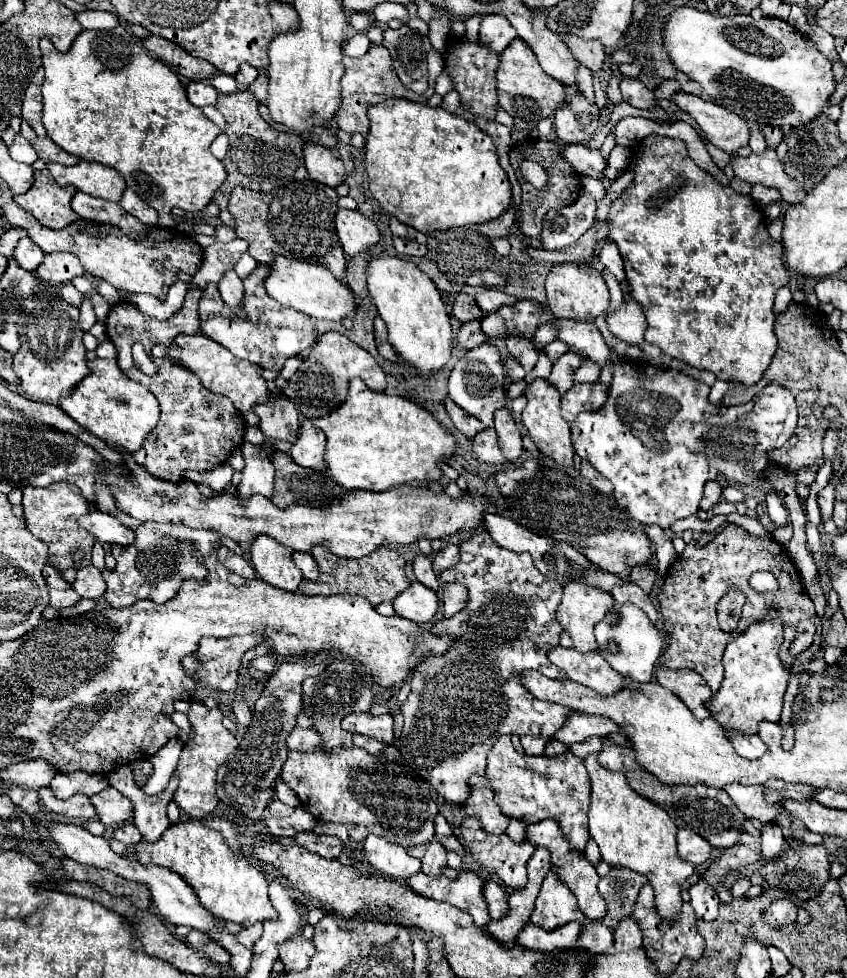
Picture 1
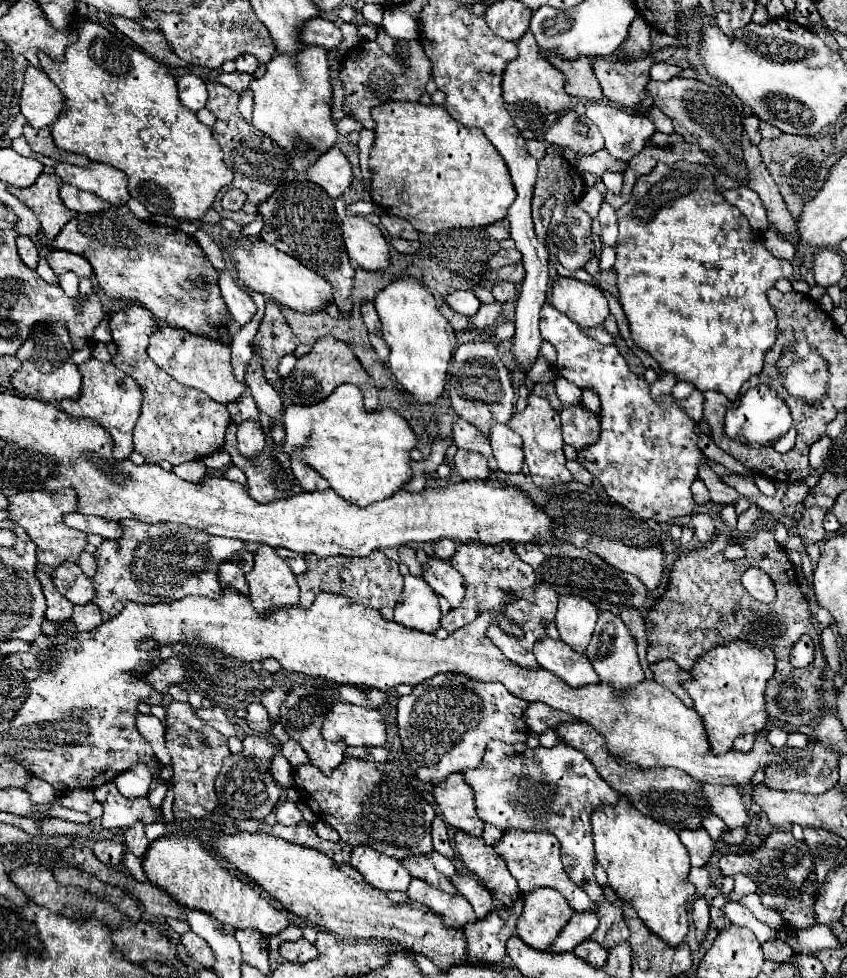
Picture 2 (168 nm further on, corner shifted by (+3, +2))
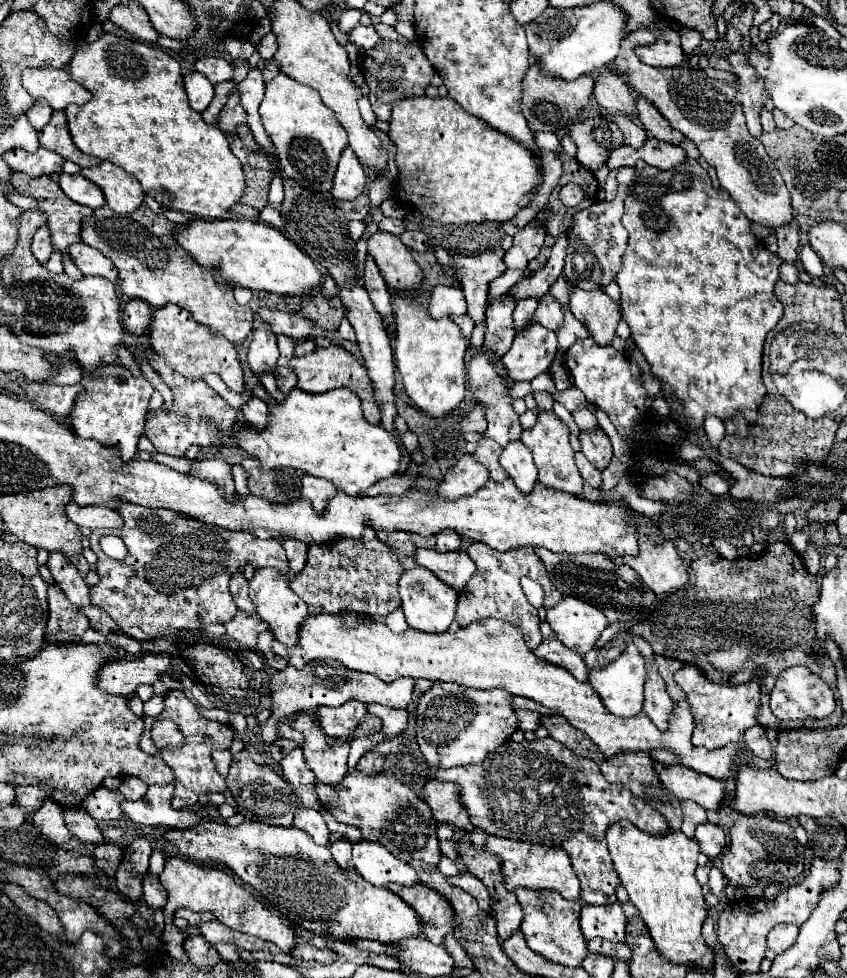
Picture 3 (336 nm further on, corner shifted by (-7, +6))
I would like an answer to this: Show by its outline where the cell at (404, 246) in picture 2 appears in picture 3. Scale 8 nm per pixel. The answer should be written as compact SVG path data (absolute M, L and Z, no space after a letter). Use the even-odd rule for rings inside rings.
M404 232L400 236L400 240L410 248L410 250L416 250L416 252L426 252L428 250L428 238L426 234L422 232Z

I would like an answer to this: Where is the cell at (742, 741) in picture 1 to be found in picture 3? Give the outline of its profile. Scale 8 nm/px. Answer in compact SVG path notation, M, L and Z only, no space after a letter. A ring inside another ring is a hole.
M762 726L748 728L744 734L744 743L758 758L772 758L772 748L766 738L766 728Z

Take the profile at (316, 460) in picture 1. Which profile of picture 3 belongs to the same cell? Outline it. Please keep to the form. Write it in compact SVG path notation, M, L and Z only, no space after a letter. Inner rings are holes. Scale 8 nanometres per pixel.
M310 474L302 478L302 496L312 500L314 510L318 512L324 510L324 506L328 504L330 496L334 496L334 492L336 492L336 486L326 478L314 478Z

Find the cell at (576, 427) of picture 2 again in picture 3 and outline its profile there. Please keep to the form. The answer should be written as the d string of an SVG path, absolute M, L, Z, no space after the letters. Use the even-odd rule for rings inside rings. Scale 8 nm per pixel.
M604 430L580 432L580 444L584 456L600 470L604 470L612 460L612 444Z

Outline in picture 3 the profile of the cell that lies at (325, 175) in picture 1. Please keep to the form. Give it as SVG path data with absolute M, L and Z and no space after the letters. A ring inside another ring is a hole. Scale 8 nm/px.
M344 148L332 180L332 196L336 200L354 200L364 192L364 186L366 174L358 156L354 156L352 148Z

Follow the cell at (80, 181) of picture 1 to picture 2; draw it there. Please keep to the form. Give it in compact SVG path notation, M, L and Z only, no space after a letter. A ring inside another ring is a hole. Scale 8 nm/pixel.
M60 162L56 166L56 176L62 182L68 182L80 190L94 192L112 206L122 206L130 200L126 174L102 162L90 162L84 168Z

